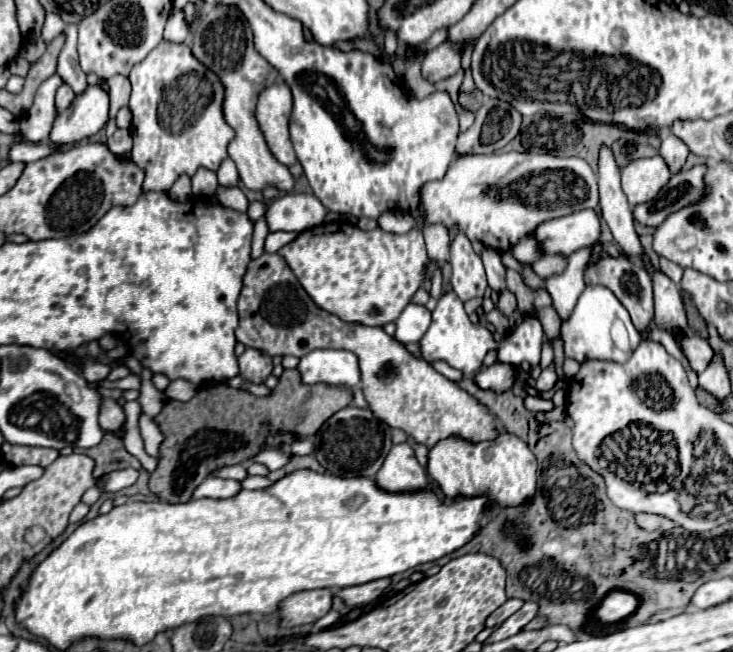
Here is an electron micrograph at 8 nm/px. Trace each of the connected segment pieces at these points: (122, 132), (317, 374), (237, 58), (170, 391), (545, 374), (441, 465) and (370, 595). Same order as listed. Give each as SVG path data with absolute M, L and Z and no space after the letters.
M118 128L116 132L107 138L107 147L111 147L113 153L129 153L132 150L133 137L129 129Z
M323 349L311 351L301 357L297 371L301 373L303 383L331 383L331 385L347 385L355 387L361 379L357 355L351 351Z
M211 5L209 9L205 9L199 23L195 25L191 51L193 57L201 61L209 71L213 71L225 87L223 115L235 131L235 139L229 147L229 157L235 161L241 181L253 191L261 191L267 185L275 185L281 191L291 191L295 181L289 169L271 155L265 137L259 129L259 123L255 119L255 103L259 93L271 87L279 73L255 51L253 33L245 15L235 5Z
M177 379L177 381L169 383L169 387L165 389L165 397L167 399L177 399L177 401L187 401L195 395L195 391L197 391L197 385L187 383L185 379Z
M551 363L551 365L545 367L545 369L541 371L541 375L537 377L535 389L537 389L539 393L549 393L549 391L555 387L555 383L557 383L557 369L555 369L555 363Z
M501 431L493 441L473 443L461 437L447 437L429 449L427 473L435 479L447 499L457 495L487 495L499 507L519 505L535 493L537 461L529 447L515 435Z
M377 579L375 583L365 583L359 587L345 587L343 591L337 591L337 595L343 599L345 605L361 607L375 603L391 585L391 579Z

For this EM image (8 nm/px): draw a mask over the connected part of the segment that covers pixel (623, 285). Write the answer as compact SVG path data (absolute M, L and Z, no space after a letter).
M605 255L605 257L595 259L585 269L585 283L587 285L603 285L609 291L613 291L615 297L627 307L631 321L635 323L635 327L639 327L639 331L645 331L651 325L651 321L653 321L653 283L641 265L629 261L625 255L619 255L619 257Z

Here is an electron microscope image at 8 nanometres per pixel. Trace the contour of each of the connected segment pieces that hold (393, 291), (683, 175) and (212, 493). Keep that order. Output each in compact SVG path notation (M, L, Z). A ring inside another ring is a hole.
M329 221L311 231L299 233L291 243L279 249L279 255L291 267L301 287L307 291L307 295L319 309L339 317L345 323L381 327L381 329L387 323L395 323L399 319L399 315L411 303L417 289L423 285L425 269L429 265L429 255L425 251L421 229L411 229L409 233L395 235L385 233L381 229L361 231L359 227L341 221Z
M703 165L693 167L689 171L681 171L679 175L673 175L653 201L633 207L635 221L639 225L655 229L667 219L669 213L675 213L699 201L703 195L703 175L705 175Z
M205 479L195 491L193 491L193 499L201 499L201 497L209 497L209 499L227 499L235 493L241 491L241 483L239 481L231 481L231 479Z

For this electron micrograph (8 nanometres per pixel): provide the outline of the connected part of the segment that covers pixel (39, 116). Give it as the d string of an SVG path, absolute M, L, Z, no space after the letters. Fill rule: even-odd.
M53 75L51 79L47 79L39 87L33 107L27 111L25 117L21 117L21 135L27 141L39 143L39 141L45 141L49 137L53 123L55 123L55 117L57 117L55 91L61 83L63 83L63 79L59 75Z

